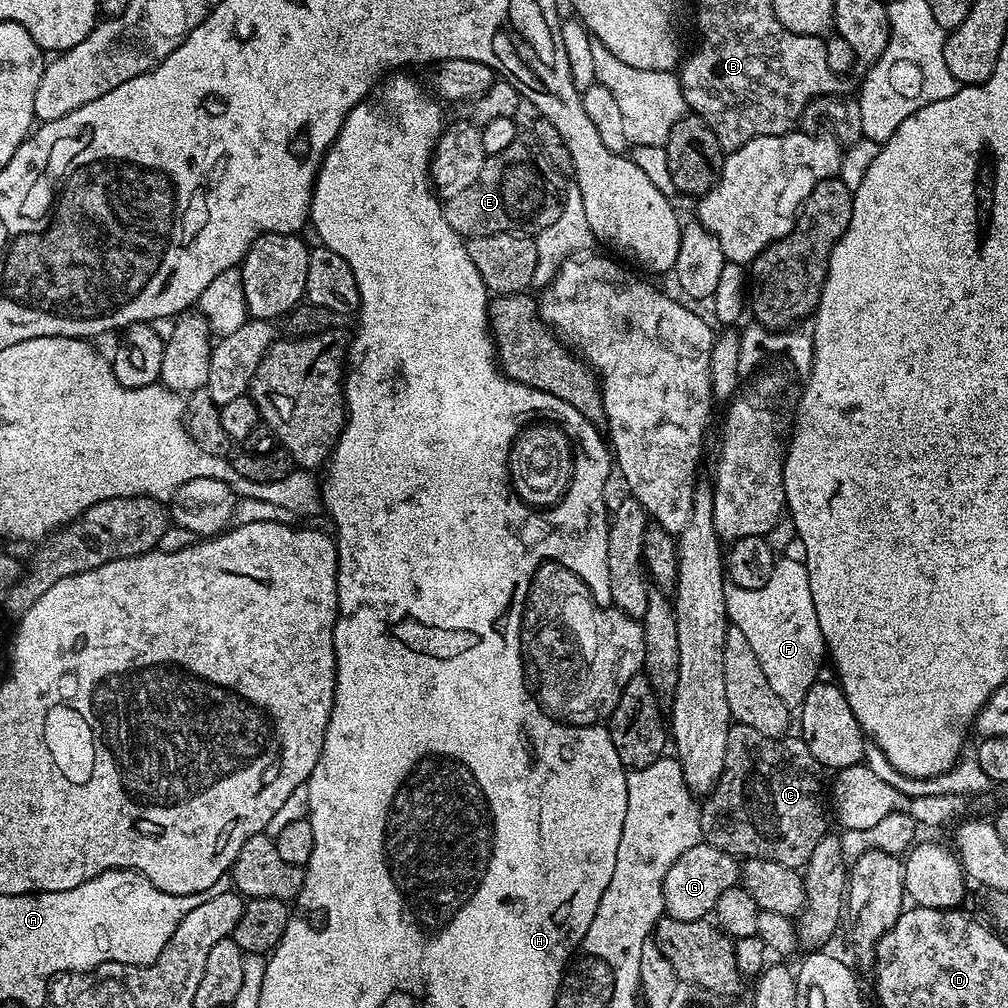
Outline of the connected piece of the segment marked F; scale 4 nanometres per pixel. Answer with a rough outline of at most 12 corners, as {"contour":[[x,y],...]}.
{"contour":[[810,586],[724,593],[774,694],[800,706],[826,660]]}

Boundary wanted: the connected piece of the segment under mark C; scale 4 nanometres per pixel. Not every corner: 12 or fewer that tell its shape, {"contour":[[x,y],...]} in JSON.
{"contour":[[733,723],[703,843],[803,869],[826,835],[799,735]]}

